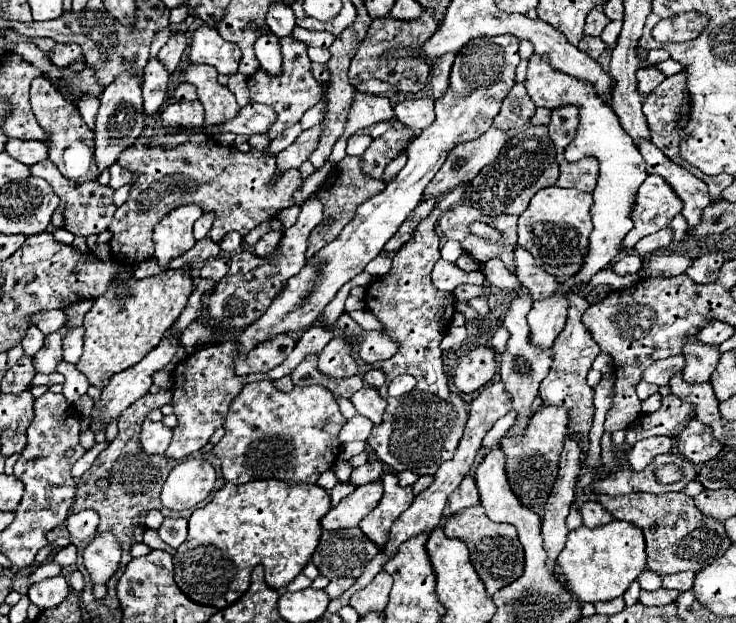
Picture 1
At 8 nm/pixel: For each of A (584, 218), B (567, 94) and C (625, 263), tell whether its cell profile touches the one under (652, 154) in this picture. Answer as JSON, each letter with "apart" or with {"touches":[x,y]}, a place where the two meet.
{"A":"apart","B":{"touches":[642,157]},"C":"apart"}

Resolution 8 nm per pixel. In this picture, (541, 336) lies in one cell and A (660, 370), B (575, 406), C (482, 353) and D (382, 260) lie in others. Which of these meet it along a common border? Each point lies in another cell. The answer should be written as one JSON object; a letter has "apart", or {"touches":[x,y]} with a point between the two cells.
{"A":"apart","B":{"touches":[565,320]},"C":"apart","D":"apart"}

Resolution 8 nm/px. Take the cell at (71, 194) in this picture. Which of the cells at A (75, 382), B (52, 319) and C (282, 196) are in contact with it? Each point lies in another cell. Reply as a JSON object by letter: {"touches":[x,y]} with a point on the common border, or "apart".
{"A":"apart","B":"apart","C":{"touches":[112,218]}}

